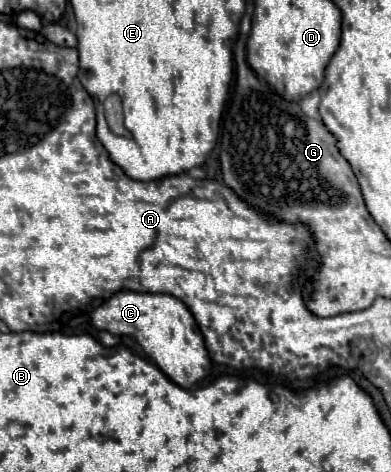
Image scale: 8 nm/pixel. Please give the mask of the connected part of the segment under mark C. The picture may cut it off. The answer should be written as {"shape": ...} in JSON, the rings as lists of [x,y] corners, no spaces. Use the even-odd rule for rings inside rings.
{"shape":[[[120,291],[94,313],[90,313],[89,319],[96,329],[110,331],[112,335],[134,337],[144,353],[160,367],[160,371],[164,371],[176,385],[184,389],[198,385],[212,375],[212,359],[202,333],[188,307],[172,295]]]}

